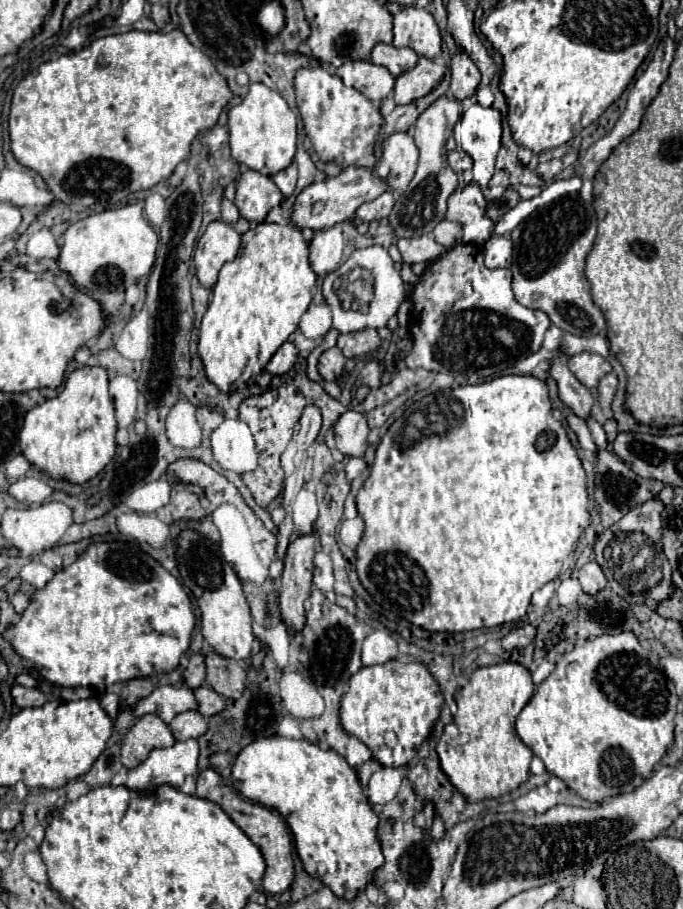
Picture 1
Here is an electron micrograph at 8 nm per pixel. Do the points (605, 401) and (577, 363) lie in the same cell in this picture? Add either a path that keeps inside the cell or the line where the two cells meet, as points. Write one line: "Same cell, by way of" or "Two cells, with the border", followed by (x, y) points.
Two cells, with the border (595, 391), (598, 386), (598, 383), (600, 382), (600, 379), (602, 379), (604, 375), (608, 375), (608, 373), (613, 372)

